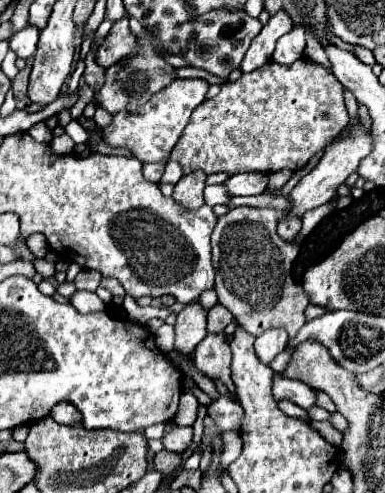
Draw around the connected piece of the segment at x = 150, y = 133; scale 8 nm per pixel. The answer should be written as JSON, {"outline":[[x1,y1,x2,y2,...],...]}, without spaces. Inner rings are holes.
{"outline":[[202,78,188,80,172,80,166,88,156,92,150,102,142,104,136,114,120,112,112,116,112,122,102,128,102,140,112,148,128,148,142,164,148,162,168,162,168,156,178,142,184,126,190,120,190,114,196,106,200,106,208,92,208,82]]}

